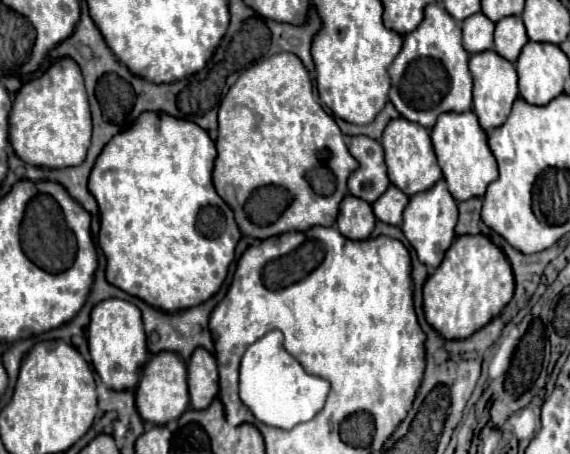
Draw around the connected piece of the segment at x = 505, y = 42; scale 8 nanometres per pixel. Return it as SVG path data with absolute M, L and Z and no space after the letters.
M507 16L495 24L495 52L509 62L515 62L521 48L527 44L527 32L519 16Z

